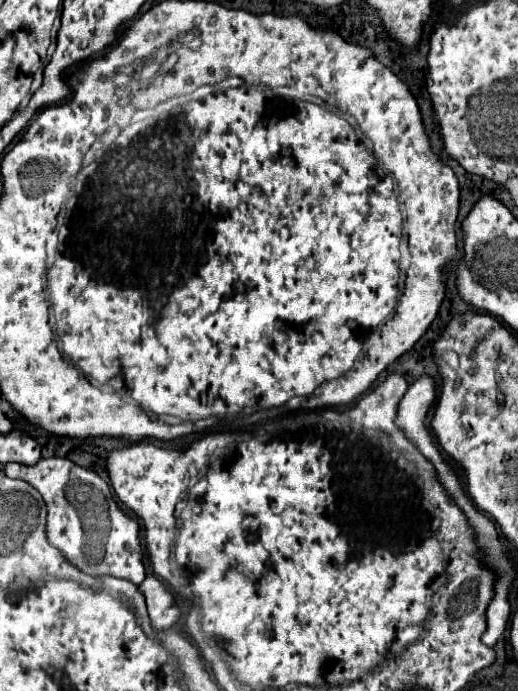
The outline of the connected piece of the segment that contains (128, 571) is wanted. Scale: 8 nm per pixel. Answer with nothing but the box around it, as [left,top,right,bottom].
[5,458,145,584]

